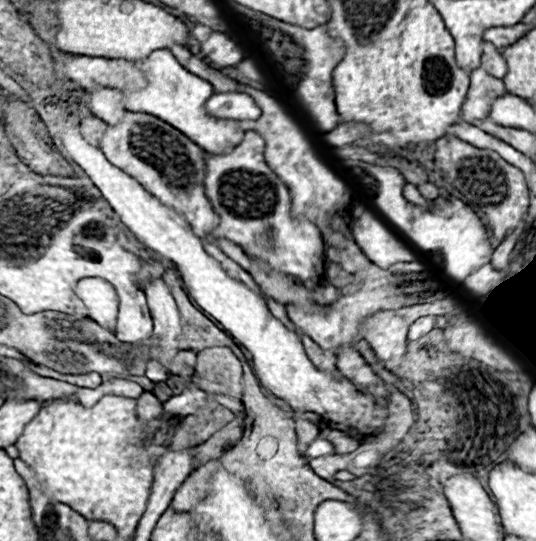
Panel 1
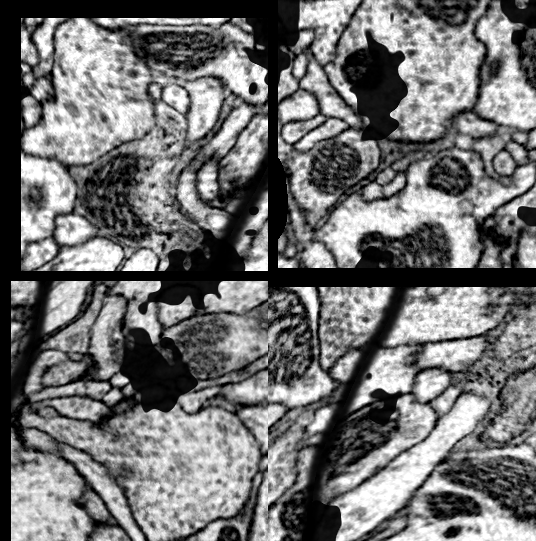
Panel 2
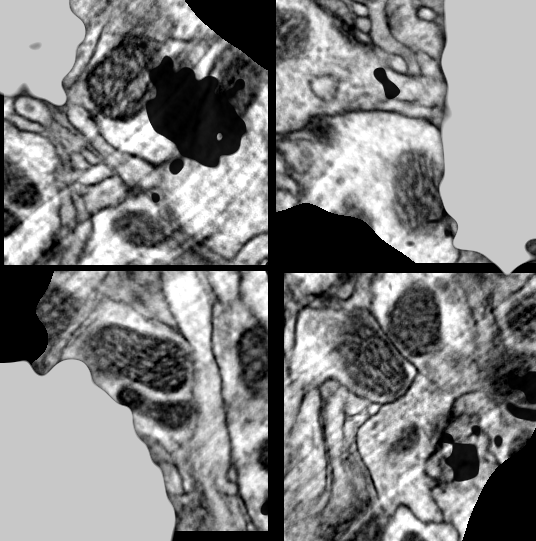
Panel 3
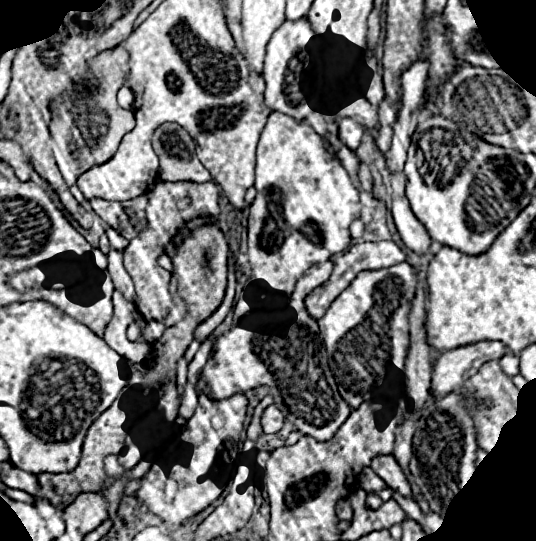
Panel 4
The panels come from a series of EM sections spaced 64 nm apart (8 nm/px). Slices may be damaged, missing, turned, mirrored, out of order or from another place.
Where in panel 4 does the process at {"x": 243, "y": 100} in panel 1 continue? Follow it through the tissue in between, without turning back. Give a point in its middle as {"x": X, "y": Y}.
{"x": 348, "y": 132}

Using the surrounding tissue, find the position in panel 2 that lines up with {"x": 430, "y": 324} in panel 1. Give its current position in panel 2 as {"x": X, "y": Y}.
{"x": 163, "y": 93}

